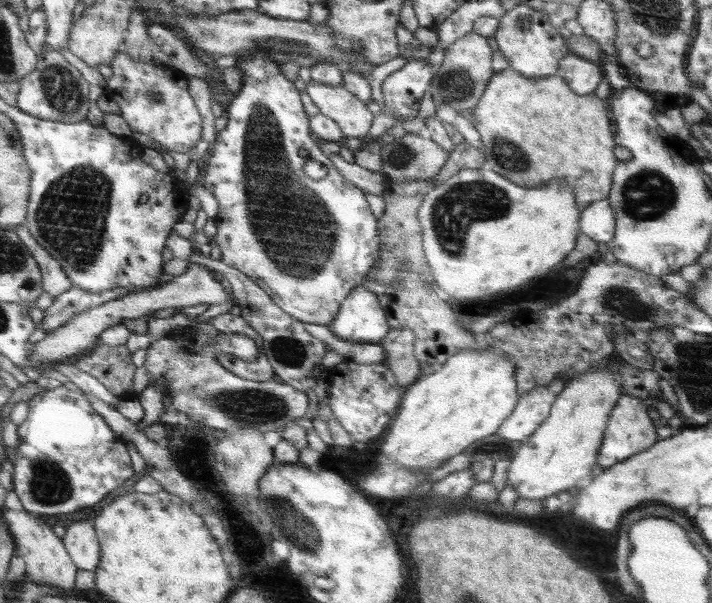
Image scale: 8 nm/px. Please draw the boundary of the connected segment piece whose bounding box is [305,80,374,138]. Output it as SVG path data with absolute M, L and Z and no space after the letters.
M314 80L307 83L305 91L318 107L320 114L332 118L341 128L344 137L364 138L374 133L371 127L374 116L368 106L343 85L328 86Z

